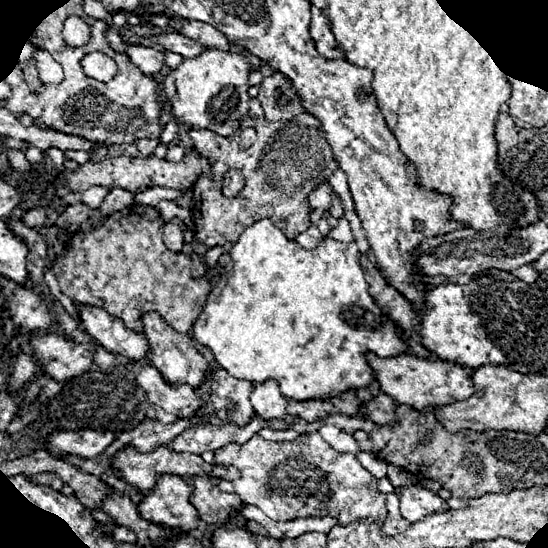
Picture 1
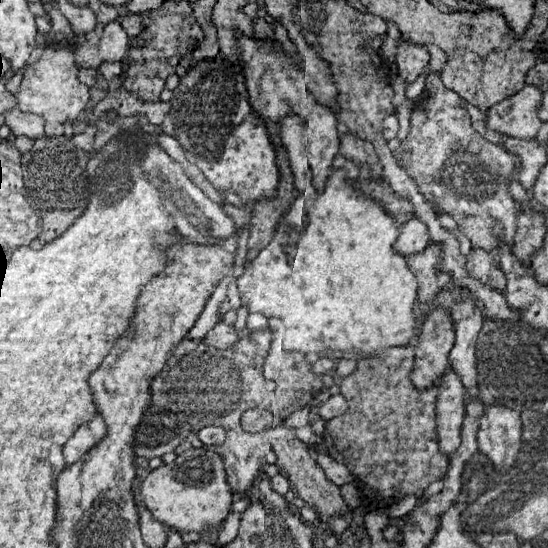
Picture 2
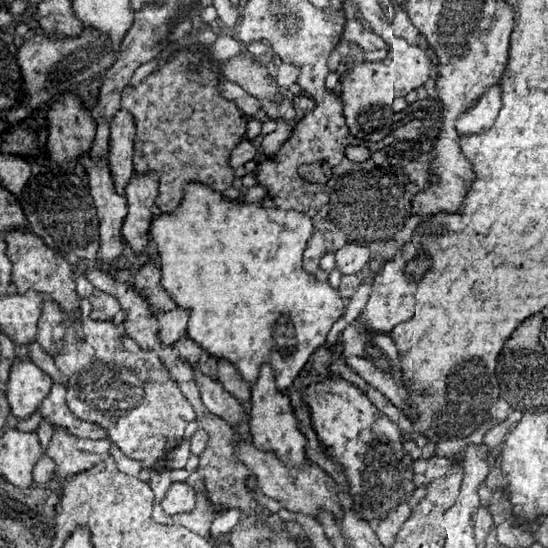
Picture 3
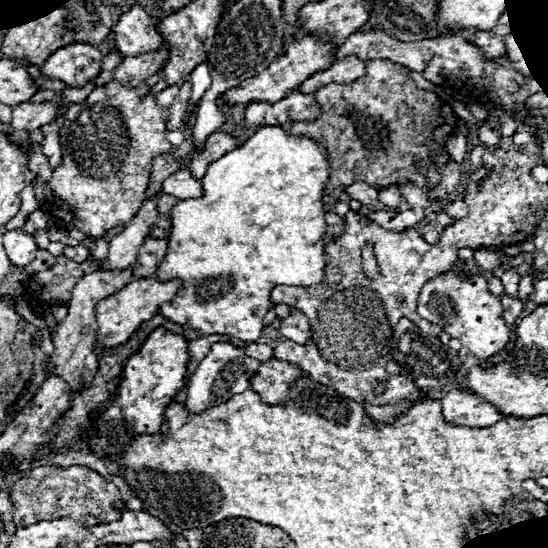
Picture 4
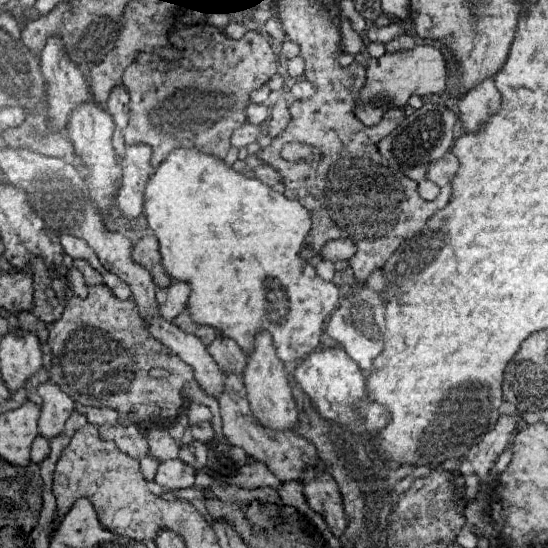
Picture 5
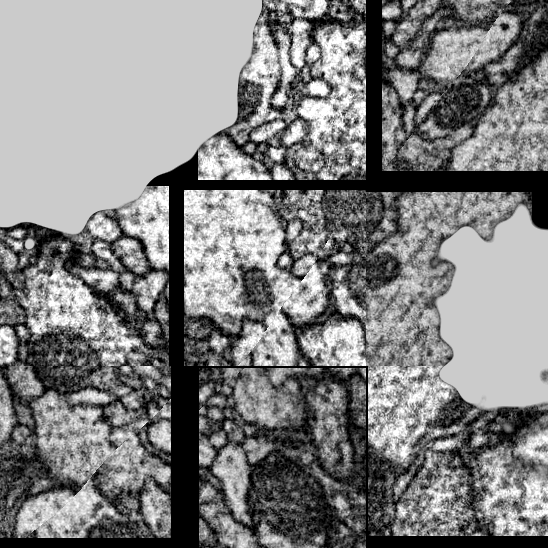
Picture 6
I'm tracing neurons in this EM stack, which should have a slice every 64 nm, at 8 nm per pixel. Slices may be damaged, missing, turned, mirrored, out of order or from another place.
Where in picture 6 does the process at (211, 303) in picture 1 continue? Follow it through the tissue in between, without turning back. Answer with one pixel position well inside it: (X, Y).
(214, 226)

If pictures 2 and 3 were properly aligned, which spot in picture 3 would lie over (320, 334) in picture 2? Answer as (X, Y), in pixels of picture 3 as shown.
(256, 230)

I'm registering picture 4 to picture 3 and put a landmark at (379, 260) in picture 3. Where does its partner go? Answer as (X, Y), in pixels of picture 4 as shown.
(307, 357)

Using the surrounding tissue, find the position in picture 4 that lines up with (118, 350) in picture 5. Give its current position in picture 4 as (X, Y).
(123, 149)

